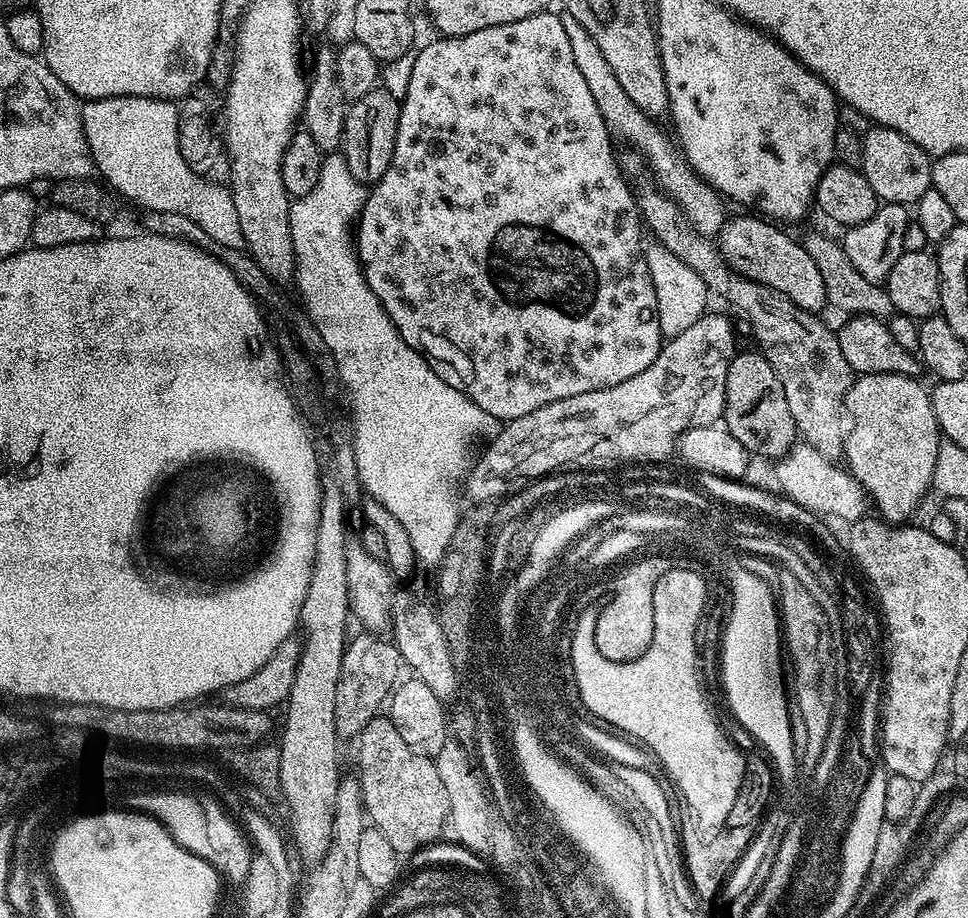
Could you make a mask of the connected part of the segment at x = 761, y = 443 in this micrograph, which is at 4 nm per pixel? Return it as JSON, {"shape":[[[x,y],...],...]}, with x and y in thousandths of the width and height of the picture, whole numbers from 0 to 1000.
{"shape":[[[764,381],[753,394],[746,462],[778,497],[809,499],[819,491],[818,483],[824,479],[820,451],[816,451],[816,438],[812,438],[812,425],[808,425],[808,416],[788,383]]]}

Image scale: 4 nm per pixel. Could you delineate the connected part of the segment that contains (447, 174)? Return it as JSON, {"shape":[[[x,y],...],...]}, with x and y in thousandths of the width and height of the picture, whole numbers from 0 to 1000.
{"shape":[[[570,11],[553,13],[548,20],[539,20],[535,24],[523,24],[519,28],[502,28],[502,33],[490,33],[490,37],[480,39],[455,39],[449,41],[438,53],[431,56],[431,66],[425,77],[423,97],[416,108],[413,109],[413,127],[411,129],[411,150],[407,155],[407,168],[403,172],[403,181],[395,194],[383,202],[380,218],[372,231],[372,239],[366,248],[366,265],[368,277],[372,280],[372,291],[376,293],[376,302],[386,316],[386,320],[395,329],[399,342],[405,345],[407,355],[415,364],[415,368],[427,381],[434,385],[439,392],[443,393],[449,405],[460,414],[469,425],[481,429],[497,444],[509,459],[524,460],[531,455],[539,455],[539,451],[548,451],[548,447],[556,447],[568,438],[576,438],[581,434],[589,434],[593,429],[605,429],[614,425],[622,425],[630,420],[638,420],[638,416],[647,416],[647,412],[655,412],[655,407],[663,407],[676,390],[680,390],[684,363],[680,351],[680,325],[676,320],[676,307],[671,303],[669,293],[669,280],[666,271],[661,271],[661,248],[663,251],[663,236],[658,215],[653,214],[649,206],[650,197],[643,186],[643,179],[636,175],[632,167],[633,145],[619,122],[618,113],[610,102],[601,80],[593,68],[589,45],[582,32],[582,24],[577,16]]]}

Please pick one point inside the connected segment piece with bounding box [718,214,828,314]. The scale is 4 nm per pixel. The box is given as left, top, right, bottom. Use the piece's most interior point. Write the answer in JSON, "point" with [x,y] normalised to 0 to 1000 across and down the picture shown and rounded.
{"point":[777,269]}

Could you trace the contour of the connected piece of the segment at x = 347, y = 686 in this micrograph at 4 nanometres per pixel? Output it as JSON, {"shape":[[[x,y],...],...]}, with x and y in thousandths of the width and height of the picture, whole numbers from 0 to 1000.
{"shape":[[[386,688],[374,691],[361,696],[356,703],[353,717],[353,730],[350,731],[349,746],[346,753],[345,786],[350,805],[367,805],[373,795],[381,789],[392,771],[400,764],[406,753],[411,732],[415,729],[415,718],[409,703],[395,696]]]}

